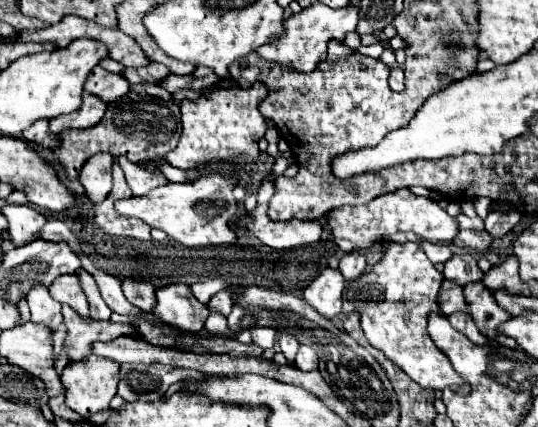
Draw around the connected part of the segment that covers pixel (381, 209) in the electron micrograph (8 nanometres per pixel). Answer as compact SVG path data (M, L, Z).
M399 189L395 193L387 193L381 197L375 197L367 205L345 205L335 211L331 211L329 227L333 231L335 243L345 253L351 251L367 251L375 243L381 241L383 235L397 233L397 231L413 231L419 239L431 241L431 243L451 243L455 235L459 233L459 223L447 215L445 209L441 209L435 201L427 197L417 197L407 189Z

